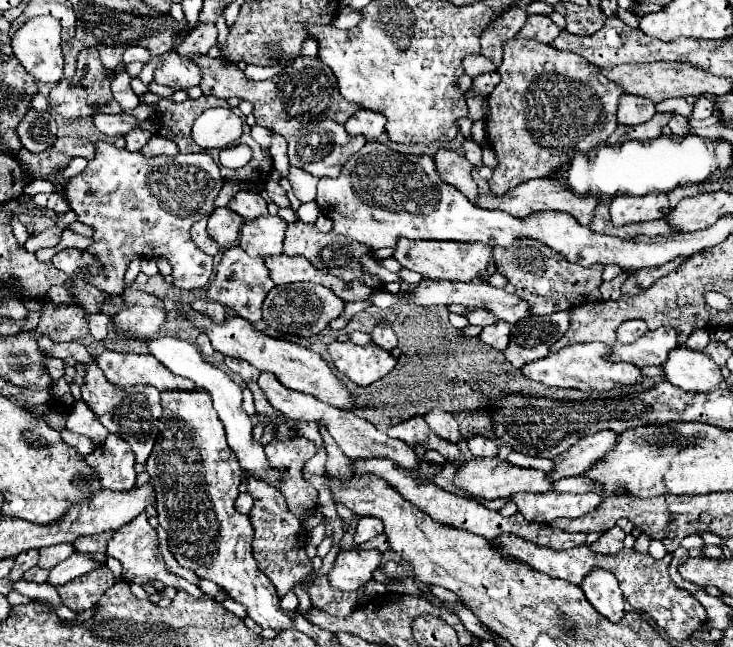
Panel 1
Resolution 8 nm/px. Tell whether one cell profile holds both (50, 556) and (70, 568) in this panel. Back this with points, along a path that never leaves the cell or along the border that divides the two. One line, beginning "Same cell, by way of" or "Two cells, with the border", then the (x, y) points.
Two cells, with the border (48, 572), (53, 567), (56, 567), (59, 563), (61, 563), (61, 561), (68, 559), (75, 552)

